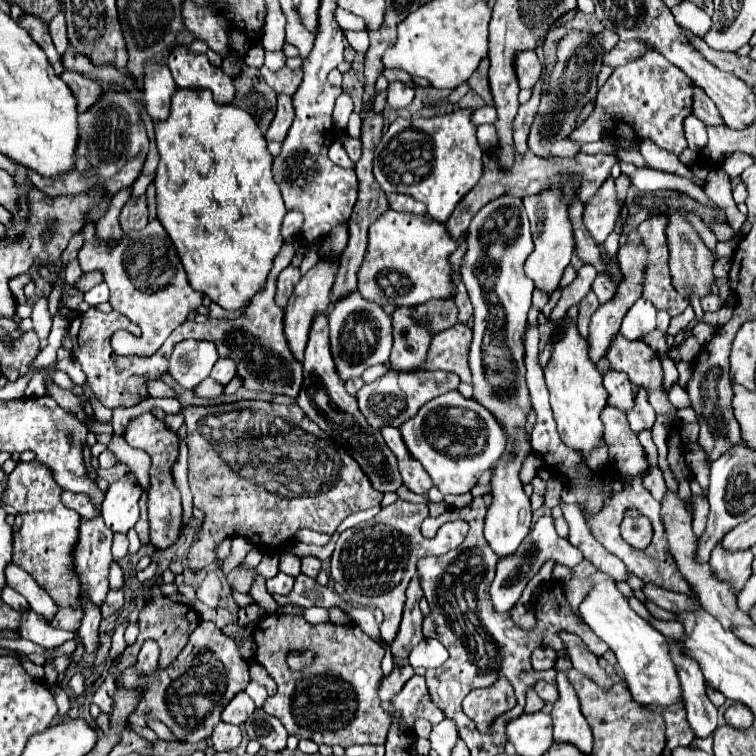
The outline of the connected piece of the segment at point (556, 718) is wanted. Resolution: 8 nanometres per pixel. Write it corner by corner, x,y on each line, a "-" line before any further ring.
557,673
557,687
559,687
561,697
551,711
553,727
555,727
555,741
557,743
571,743
581,753
591,755
593,735
591,735
591,729
579,709
575,689
567,681
565,673

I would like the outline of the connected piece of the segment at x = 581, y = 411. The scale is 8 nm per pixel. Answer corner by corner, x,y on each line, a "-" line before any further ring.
573,323
567,329
563,329
563,333
557,335
551,361
545,369
545,381
551,393
551,409
557,421
559,435
565,441
565,445
575,449
583,459
603,443
601,411
607,405
607,397
609,397
609,405
623,411
629,411
633,407
633,397
635,397
631,381
625,373
609,369
605,375
601,375
587,353
589,353
587,343
579,335
577,325

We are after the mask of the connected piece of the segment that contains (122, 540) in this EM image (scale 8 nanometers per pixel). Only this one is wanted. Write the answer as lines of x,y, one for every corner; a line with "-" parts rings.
115,533
113,535
113,557
119,561
127,555
127,537
123,533

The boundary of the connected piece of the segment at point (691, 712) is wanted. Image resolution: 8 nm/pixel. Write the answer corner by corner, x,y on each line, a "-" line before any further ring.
671,643
671,657
677,665
677,673
681,679
689,725
691,725
695,737
705,739
705,737
713,735
713,731
719,725
719,719
717,719
717,707
707,697
703,673
697,663
693,663
689,657
681,655
681,651
675,643

